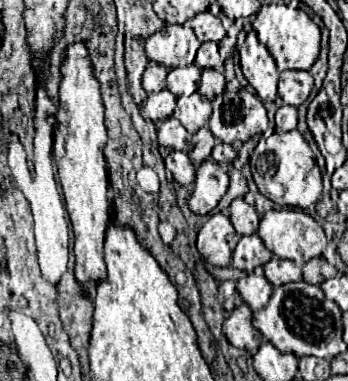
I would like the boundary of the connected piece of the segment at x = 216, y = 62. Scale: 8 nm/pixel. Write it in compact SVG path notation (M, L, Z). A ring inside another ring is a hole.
M202 44L202 46L198 48L198 54L196 54L194 64L201 69L200 82L202 82L202 70L204 70L204 68L212 68L212 70L216 68L216 72L224 74L224 62L222 62L222 58L220 58L218 44Z

